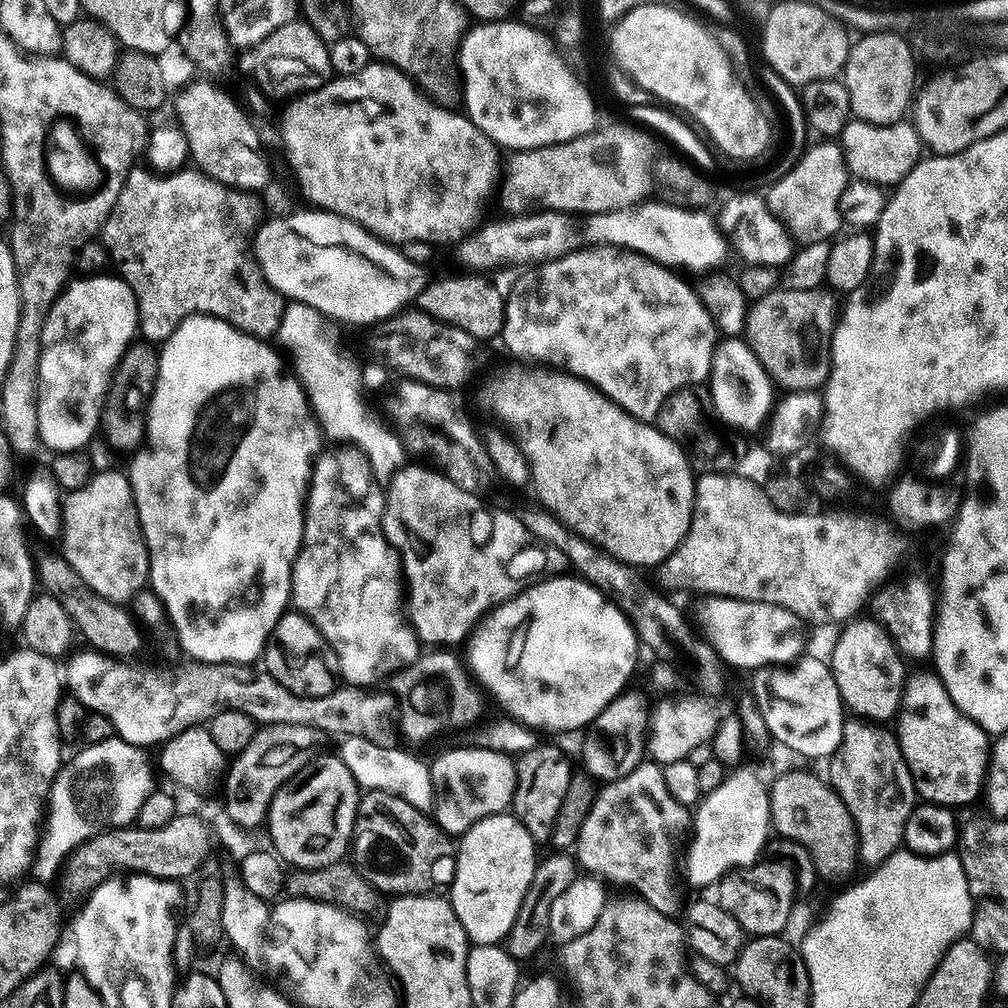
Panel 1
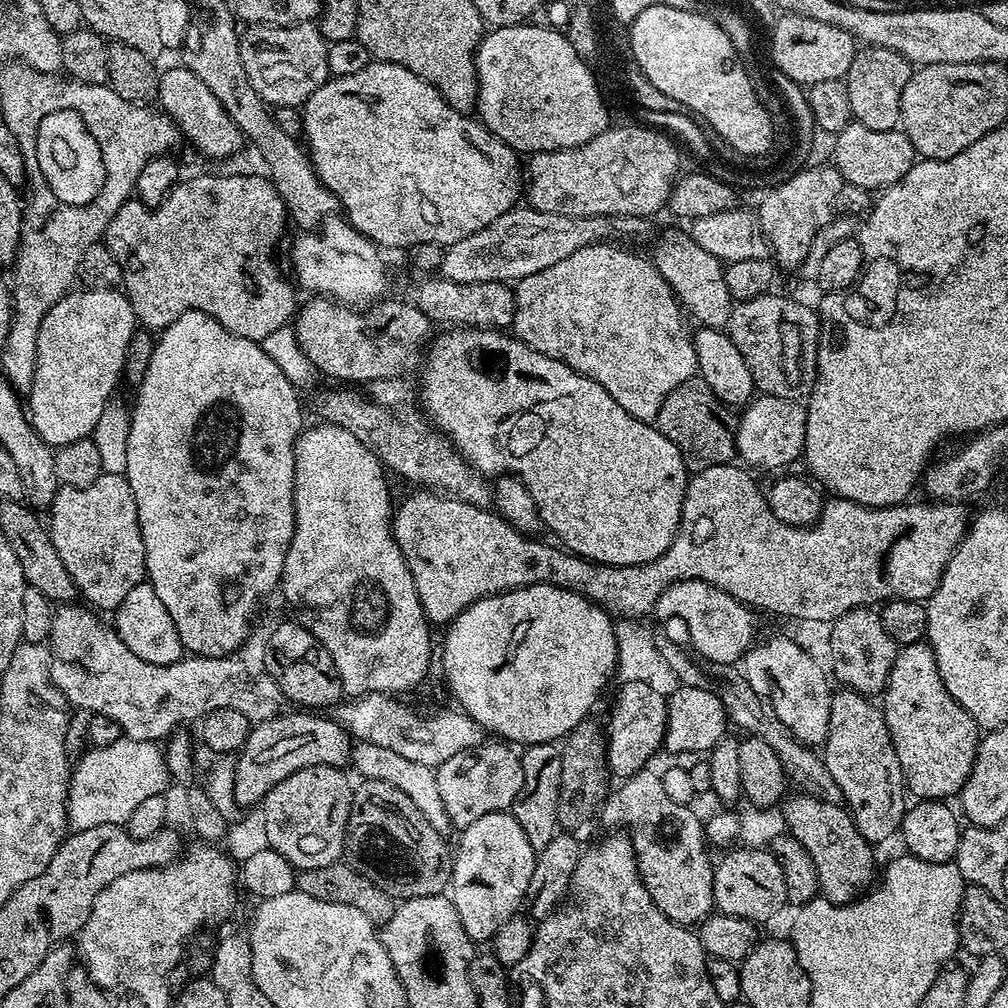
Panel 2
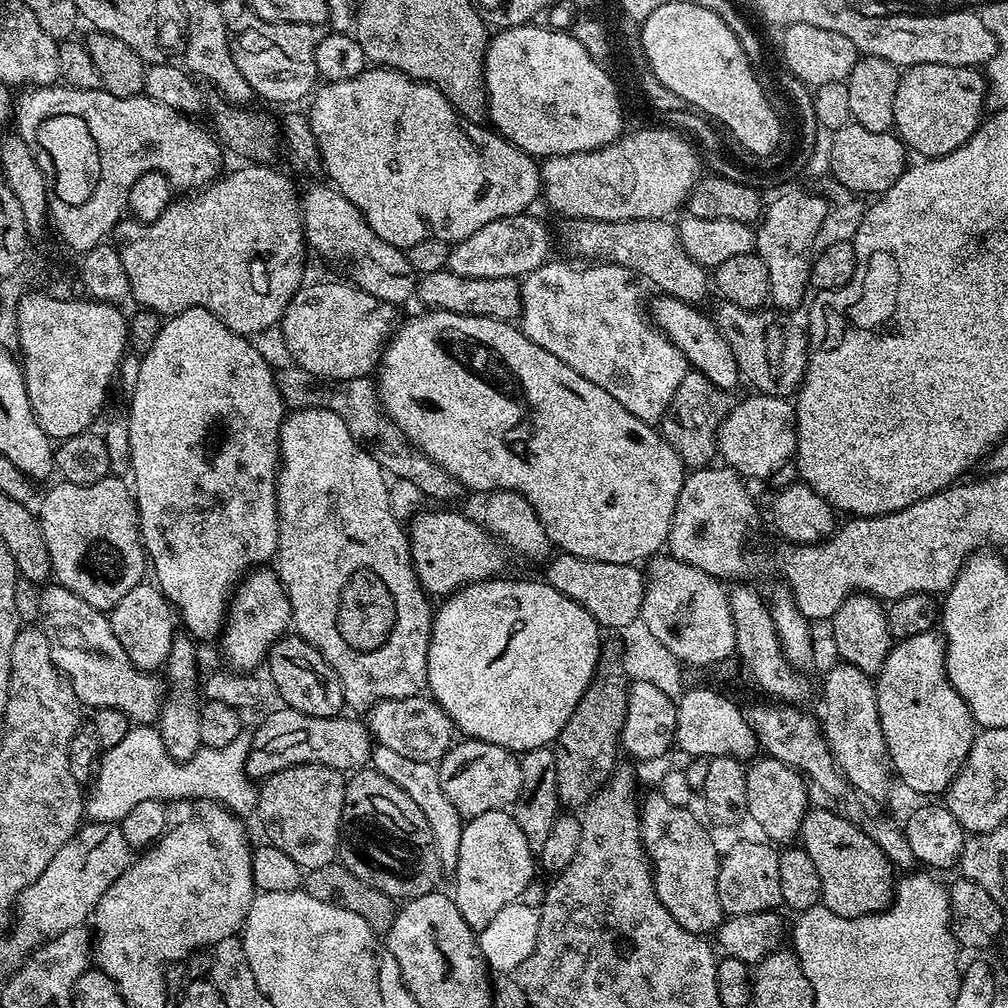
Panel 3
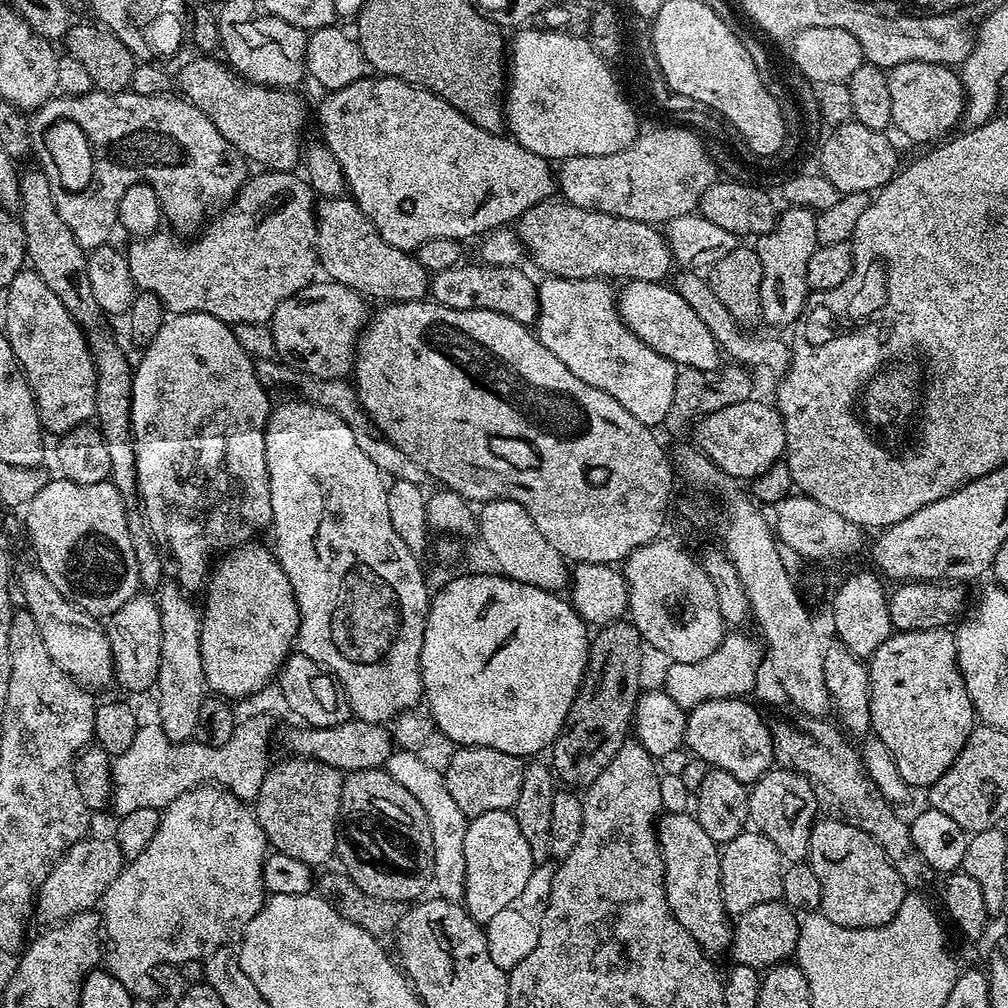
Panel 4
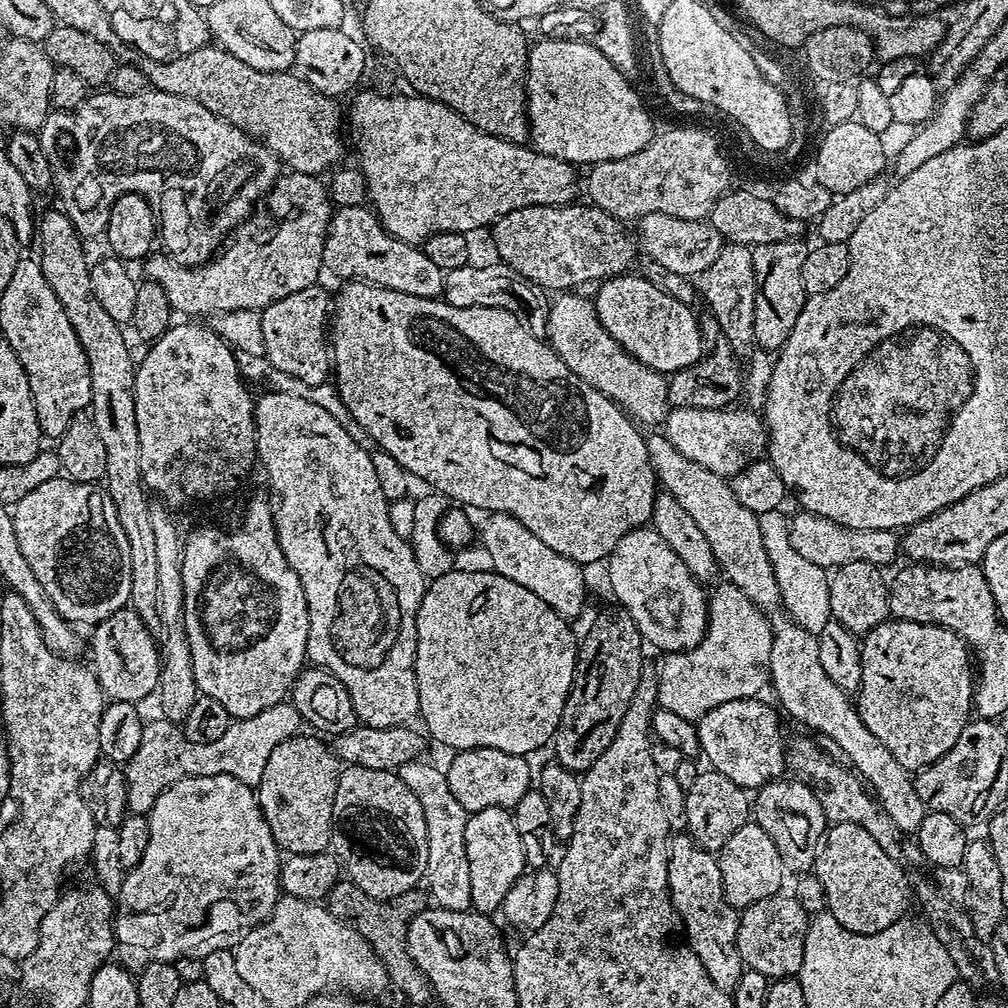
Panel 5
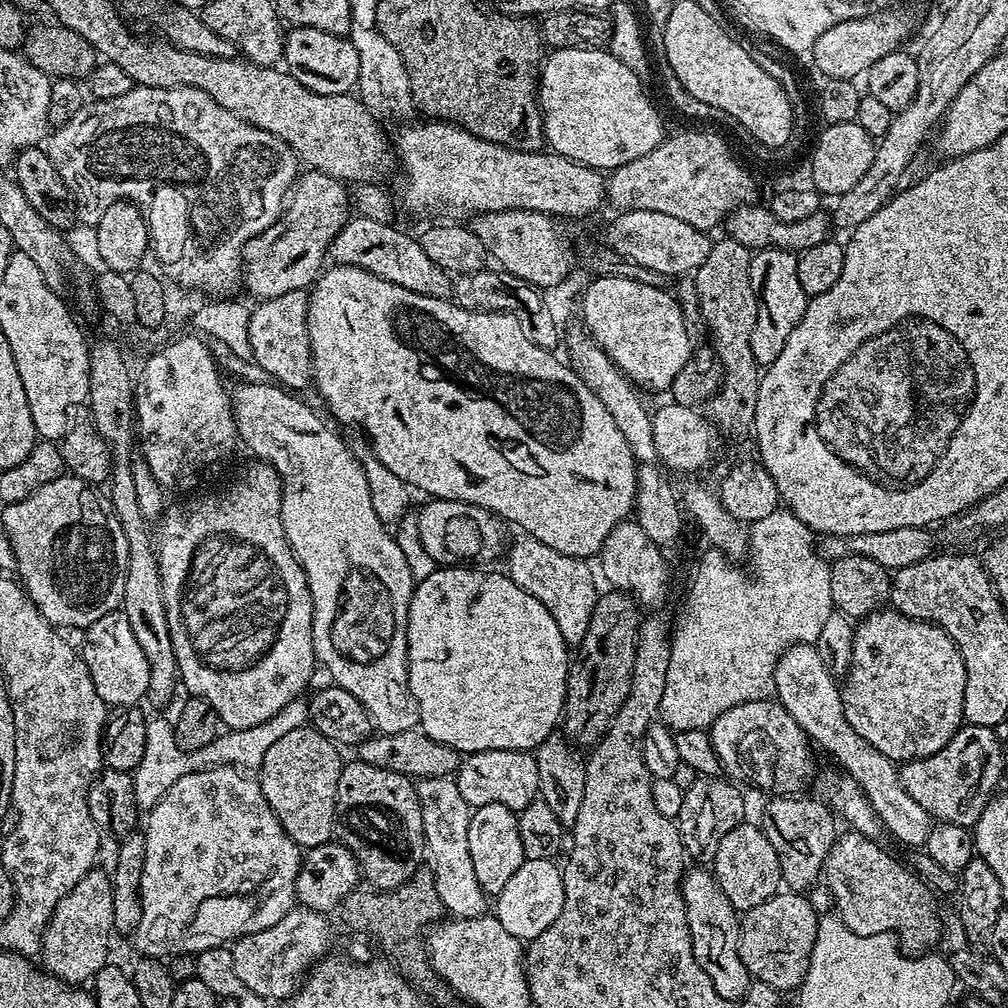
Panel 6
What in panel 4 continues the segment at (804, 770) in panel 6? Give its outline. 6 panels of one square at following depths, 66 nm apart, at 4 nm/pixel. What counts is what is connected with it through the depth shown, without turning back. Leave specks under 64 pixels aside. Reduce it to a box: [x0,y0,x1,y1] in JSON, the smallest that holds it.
[682,698,773,785]

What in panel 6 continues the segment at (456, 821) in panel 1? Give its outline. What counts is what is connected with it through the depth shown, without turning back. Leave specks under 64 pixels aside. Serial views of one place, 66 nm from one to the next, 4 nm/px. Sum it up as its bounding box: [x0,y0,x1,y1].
[455,750,538,813]

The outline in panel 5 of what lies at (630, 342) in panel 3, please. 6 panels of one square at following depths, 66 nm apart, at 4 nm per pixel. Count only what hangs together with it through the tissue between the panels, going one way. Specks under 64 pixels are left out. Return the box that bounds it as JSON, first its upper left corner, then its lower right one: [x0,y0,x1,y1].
[547,290,670,425]

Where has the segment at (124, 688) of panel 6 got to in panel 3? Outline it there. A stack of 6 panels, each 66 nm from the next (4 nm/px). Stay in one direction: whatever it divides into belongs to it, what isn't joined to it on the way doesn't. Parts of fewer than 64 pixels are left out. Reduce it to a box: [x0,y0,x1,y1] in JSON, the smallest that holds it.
[109,582,176,671]

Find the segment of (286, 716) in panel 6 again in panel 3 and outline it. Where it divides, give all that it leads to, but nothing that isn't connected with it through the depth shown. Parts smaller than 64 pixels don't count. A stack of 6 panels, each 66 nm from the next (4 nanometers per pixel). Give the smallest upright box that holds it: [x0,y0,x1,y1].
[86,727,258,824]

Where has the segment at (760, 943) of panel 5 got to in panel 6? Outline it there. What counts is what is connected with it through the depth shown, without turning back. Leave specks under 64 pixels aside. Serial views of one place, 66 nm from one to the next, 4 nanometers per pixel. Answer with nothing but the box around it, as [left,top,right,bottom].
[738,890,819,994]

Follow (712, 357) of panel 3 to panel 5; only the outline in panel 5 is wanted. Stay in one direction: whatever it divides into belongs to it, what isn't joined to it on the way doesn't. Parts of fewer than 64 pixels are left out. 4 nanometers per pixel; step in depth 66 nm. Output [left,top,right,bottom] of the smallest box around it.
[594,276,705,374]

